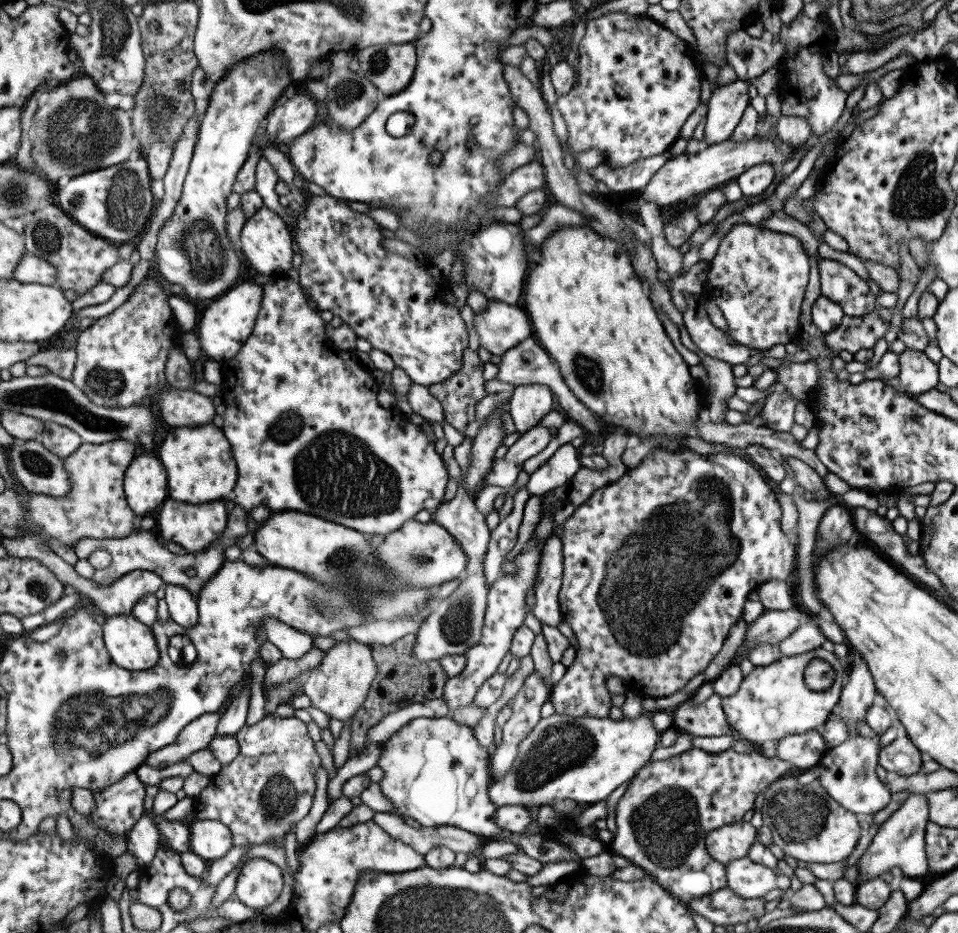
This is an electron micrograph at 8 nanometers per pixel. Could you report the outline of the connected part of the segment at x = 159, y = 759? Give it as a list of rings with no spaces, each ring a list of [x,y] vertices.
[[[217,712],[199,716],[183,729],[182,736],[174,744],[151,753],[145,764],[159,768],[164,762],[174,767],[176,763],[188,761],[191,755],[207,749],[217,737],[221,716]]]

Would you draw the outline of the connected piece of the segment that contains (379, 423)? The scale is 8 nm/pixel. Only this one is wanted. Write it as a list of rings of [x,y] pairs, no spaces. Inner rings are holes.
[[[284,275],[271,276],[273,282],[264,285],[264,301],[262,312],[259,313],[255,331],[245,343],[243,349],[233,359],[223,362],[225,378],[226,413],[223,418],[223,430],[234,449],[235,460],[238,462],[238,486],[232,495],[233,502],[240,504],[247,512],[257,506],[264,506],[270,512],[298,510],[323,520],[351,527],[363,534],[379,534],[385,536],[393,530],[399,530],[404,522],[413,519],[419,510],[433,512],[443,500],[443,491],[448,475],[441,461],[441,455],[433,450],[434,443],[429,441],[415,425],[404,419],[396,409],[383,409],[377,402],[380,392],[379,384],[373,375],[363,370],[361,364],[355,364],[353,356],[345,350],[336,348],[325,338],[325,323],[315,310],[307,306],[301,283],[293,282]]]

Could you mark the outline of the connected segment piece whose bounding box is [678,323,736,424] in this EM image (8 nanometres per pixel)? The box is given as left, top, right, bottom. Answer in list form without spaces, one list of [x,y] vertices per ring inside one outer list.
[[[679,326],[678,336],[681,345],[694,352],[700,360],[700,365],[705,369],[708,378],[708,388],[710,392],[710,401],[706,404],[709,411],[710,422],[713,424],[726,424],[725,412],[727,412],[727,399],[733,396],[736,386],[733,384],[732,370],[730,364],[717,360],[713,357],[704,355],[697,347],[691,342],[687,330],[683,326]]]

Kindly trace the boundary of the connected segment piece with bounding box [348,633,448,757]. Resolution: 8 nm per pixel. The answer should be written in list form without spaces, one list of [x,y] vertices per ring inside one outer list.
[[[409,633],[388,645],[375,643],[369,645],[377,674],[371,682],[363,704],[359,706],[358,712],[351,718],[351,735],[349,735],[348,742],[349,756],[359,756],[366,750],[367,746],[371,744],[371,741],[367,741],[367,731],[373,728],[383,716],[397,712],[408,705],[442,696],[448,677],[443,673],[439,661],[426,661],[424,663],[417,660],[412,654],[413,643],[414,634]]]

